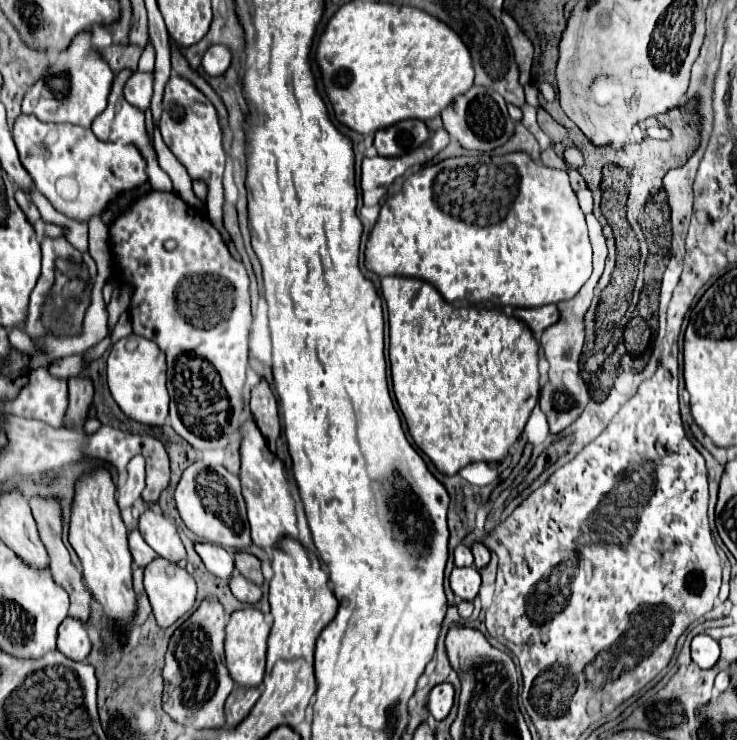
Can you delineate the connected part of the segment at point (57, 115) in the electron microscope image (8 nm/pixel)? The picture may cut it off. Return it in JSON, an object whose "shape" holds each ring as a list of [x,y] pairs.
{"shape":[[[79,34],[71,46],[57,54],[55,66],[25,94],[23,114],[33,114],[43,122],[69,122],[89,128],[91,122],[107,108],[107,98],[115,74],[91,46],[91,34]]]}

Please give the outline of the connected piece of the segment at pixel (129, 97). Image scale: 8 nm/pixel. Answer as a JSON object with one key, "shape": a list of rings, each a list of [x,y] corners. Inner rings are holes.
{"shape":[[[143,72],[131,74],[131,78],[125,82],[123,94],[129,104],[145,112],[153,96],[153,74],[143,74]]]}

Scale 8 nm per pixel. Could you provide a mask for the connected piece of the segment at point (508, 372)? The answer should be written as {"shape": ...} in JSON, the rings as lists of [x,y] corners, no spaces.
{"shape":[[[385,276],[383,298],[389,310],[391,380],[399,408],[415,444],[431,458],[439,472],[455,476],[471,462],[499,462],[521,436],[539,400],[539,344],[531,330],[501,310],[455,308],[425,280]]]}

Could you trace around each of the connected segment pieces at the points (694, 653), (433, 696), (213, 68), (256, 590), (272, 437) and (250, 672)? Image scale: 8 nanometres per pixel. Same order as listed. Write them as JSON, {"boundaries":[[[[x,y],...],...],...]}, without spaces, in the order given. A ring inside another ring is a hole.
{"boundaries":[[[[697,634],[691,642],[691,658],[701,668],[713,668],[719,660],[719,642],[715,642],[709,634]]],[[[437,684],[429,694],[429,712],[435,720],[443,720],[453,706],[455,690],[451,684]]],[[[215,44],[203,56],[203,70],[209,76],[221,76],[229,68],[229,62],[231,62],[231,52],[225,46]]],[[[237,570],[233,572],[233,576],[229,580],[229,588],[235,594],[235,598],[245,604],[257,604],[261,600],[261,588],[257,584],[249,582],[247,578],[243,578]]],[[[261,380],[251,390],[251,412],[255,416],[259,430],[267,438],[271,452],[277,452],[277,440],[279,440],[279,434],[281,434],[281,426],[279,426],[279,416],[277,416],[275,396],[271,394],[265,380]]],[[[257,608],[237,610],[229,616],[229,622],[225,626],[225,658],[227,658],[229,674],[239,686],[259,688],[263,684],[269,630],[271,630],[271,626],[265,622],[261,610],[257,610]]]]}

